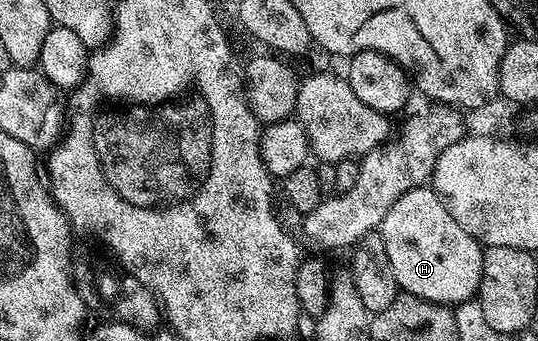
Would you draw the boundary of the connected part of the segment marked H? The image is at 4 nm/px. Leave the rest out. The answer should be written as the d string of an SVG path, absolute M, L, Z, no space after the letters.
M422 185L406 192L406 196L386 212L379 231L386 244L386 256L390 256L390 268L394 268L394 280L403 293L449 308L477 297L484 250L476 238L450 216L435 190Z

